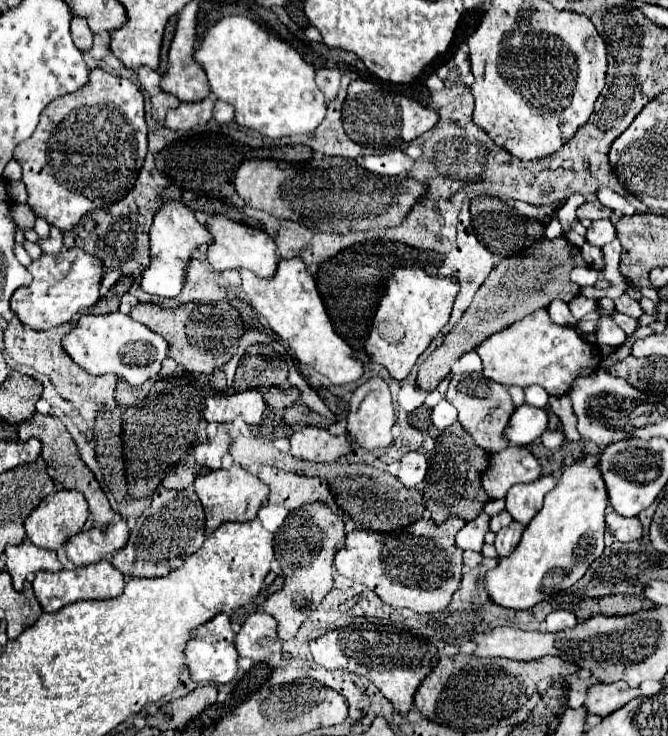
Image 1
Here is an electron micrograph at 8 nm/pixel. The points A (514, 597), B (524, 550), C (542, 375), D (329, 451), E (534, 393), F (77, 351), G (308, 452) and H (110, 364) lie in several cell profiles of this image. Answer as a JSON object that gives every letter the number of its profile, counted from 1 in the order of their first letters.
{"A":1,"B":1,"C":2,"D":3,"E":4,"F":5,"G":3,"H":5}

